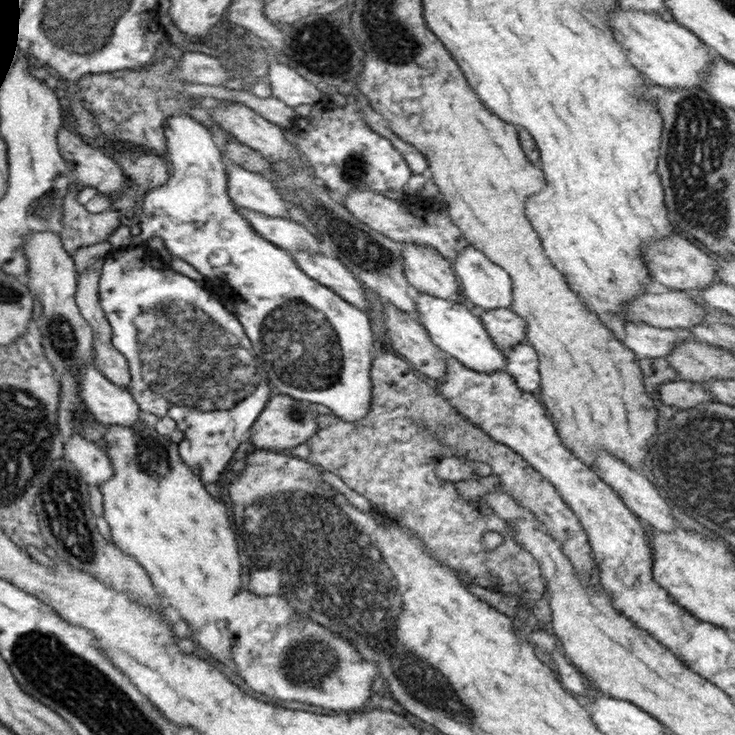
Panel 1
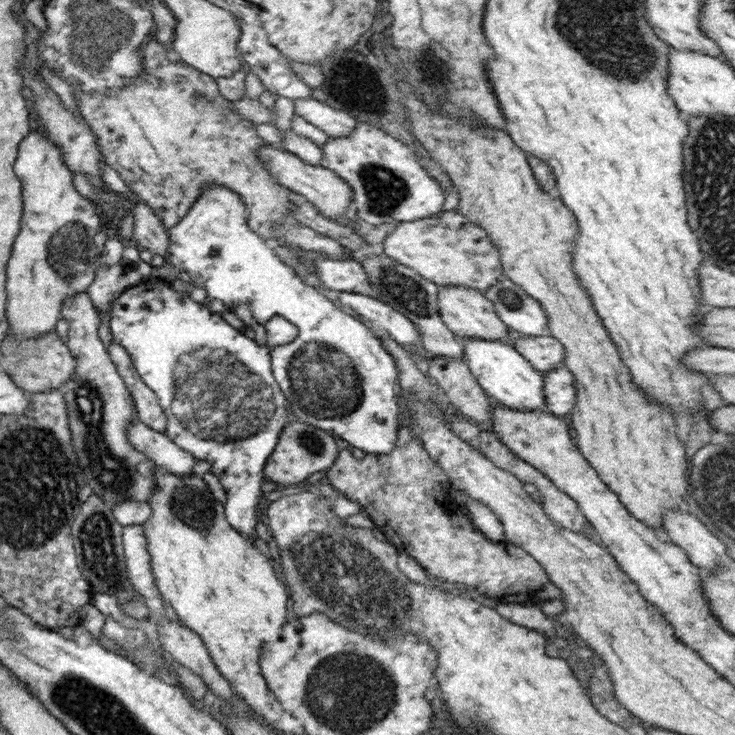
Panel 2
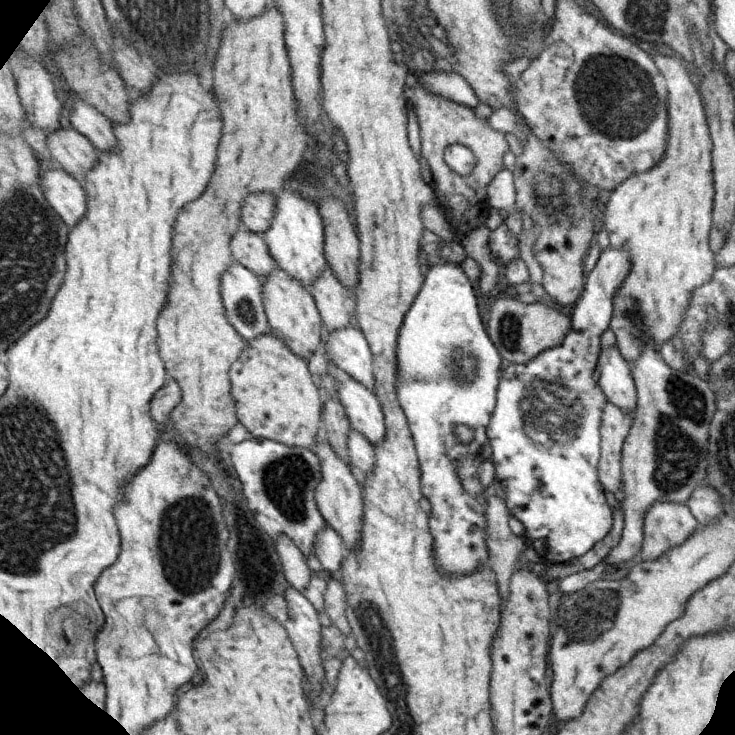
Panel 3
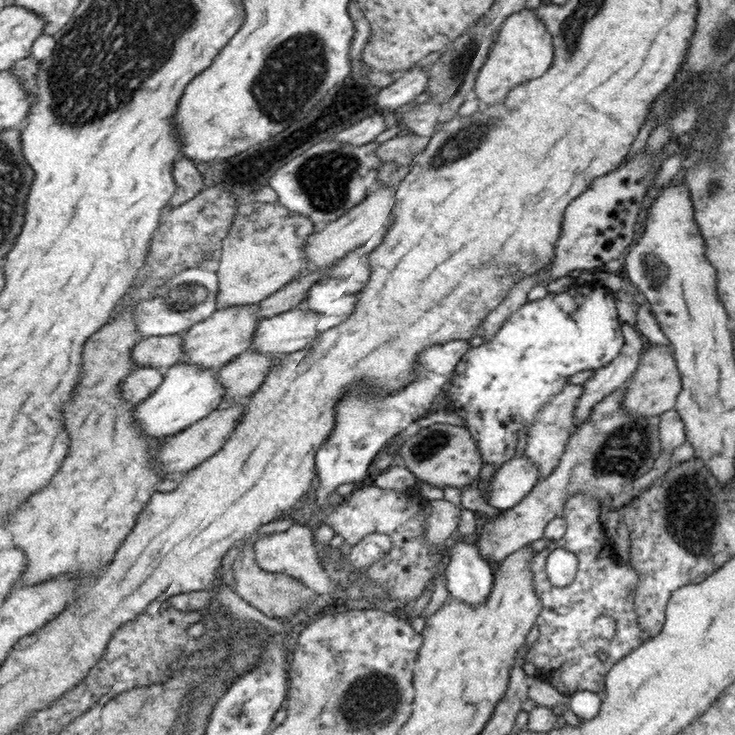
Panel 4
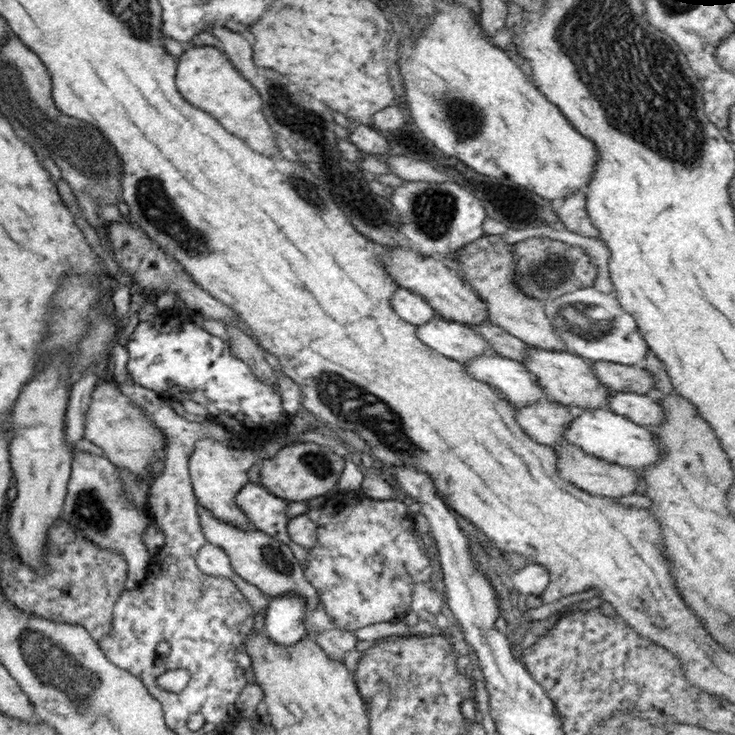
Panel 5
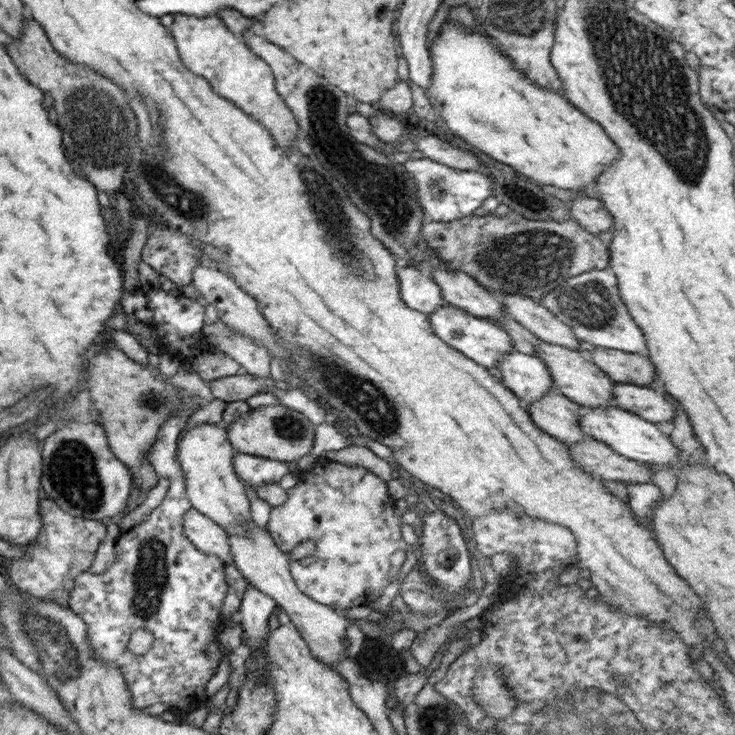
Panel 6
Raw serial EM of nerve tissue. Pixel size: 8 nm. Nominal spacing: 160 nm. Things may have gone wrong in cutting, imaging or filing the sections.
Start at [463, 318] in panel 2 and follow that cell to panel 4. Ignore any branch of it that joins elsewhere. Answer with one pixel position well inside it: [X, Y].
[211, 344]

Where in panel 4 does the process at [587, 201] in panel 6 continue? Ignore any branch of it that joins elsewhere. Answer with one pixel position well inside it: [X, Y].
[187, 178]

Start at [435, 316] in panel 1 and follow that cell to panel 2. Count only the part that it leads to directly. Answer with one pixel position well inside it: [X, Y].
[507, 377]

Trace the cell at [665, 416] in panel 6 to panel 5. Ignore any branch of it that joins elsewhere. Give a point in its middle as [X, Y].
[642, 409]

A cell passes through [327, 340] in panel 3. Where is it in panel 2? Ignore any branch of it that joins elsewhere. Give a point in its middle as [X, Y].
[381, 318]

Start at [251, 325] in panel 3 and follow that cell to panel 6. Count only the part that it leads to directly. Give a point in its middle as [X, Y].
[590, 303]

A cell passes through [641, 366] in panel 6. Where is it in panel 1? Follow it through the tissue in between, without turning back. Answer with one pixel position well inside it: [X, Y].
[506, 330]

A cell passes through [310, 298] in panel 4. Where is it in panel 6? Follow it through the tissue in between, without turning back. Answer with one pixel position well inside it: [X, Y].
[483, 341]

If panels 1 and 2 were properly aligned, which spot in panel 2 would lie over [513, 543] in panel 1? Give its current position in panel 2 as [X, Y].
[540, 565]

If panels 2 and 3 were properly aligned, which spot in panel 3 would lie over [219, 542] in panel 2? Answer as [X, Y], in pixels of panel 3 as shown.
[638, 298]

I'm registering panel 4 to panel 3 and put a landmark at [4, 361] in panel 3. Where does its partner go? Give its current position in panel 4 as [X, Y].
[40, 115]

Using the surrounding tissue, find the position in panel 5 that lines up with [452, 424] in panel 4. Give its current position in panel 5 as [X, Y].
[298, 447]

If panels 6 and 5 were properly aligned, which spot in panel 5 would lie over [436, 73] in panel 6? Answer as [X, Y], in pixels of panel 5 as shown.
[438, 96]

